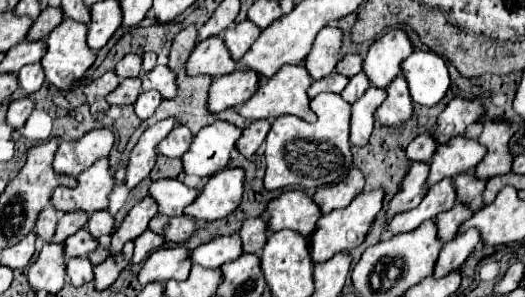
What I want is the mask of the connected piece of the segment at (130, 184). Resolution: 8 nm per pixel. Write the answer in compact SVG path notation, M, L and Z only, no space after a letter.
M164 119L152 127L148 127L142 137L138 139L138 143L134 145L128 161L126 161L126 177L124 183L128 189L134 189L142 179L146 179L154 167L156 155L154 155L154 147L156 143L160 143L170 131L172 127L176 127L174 119Z

